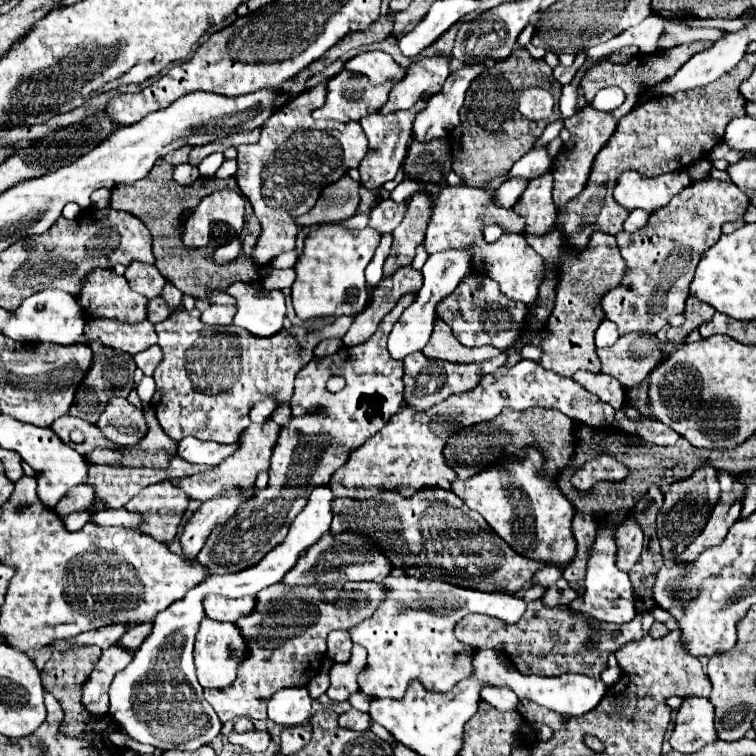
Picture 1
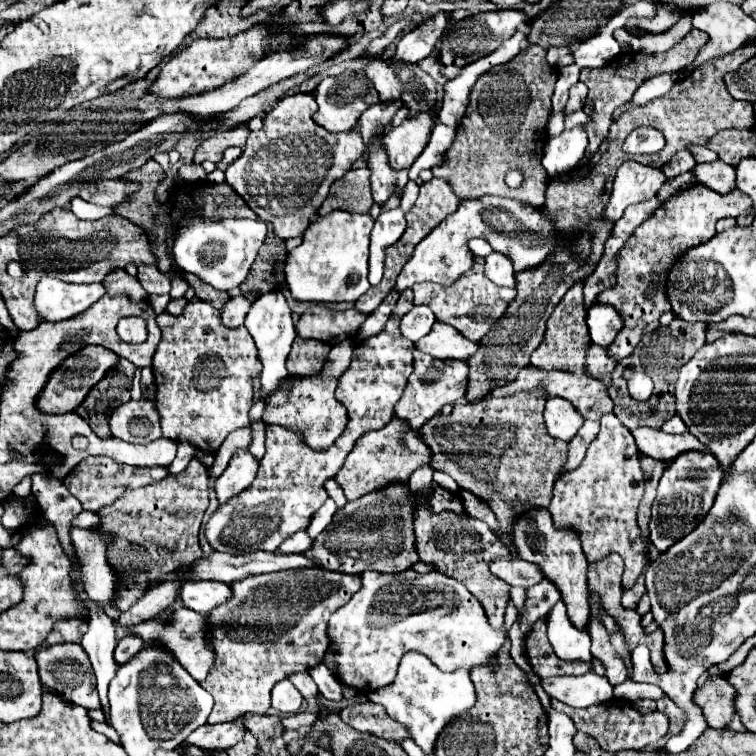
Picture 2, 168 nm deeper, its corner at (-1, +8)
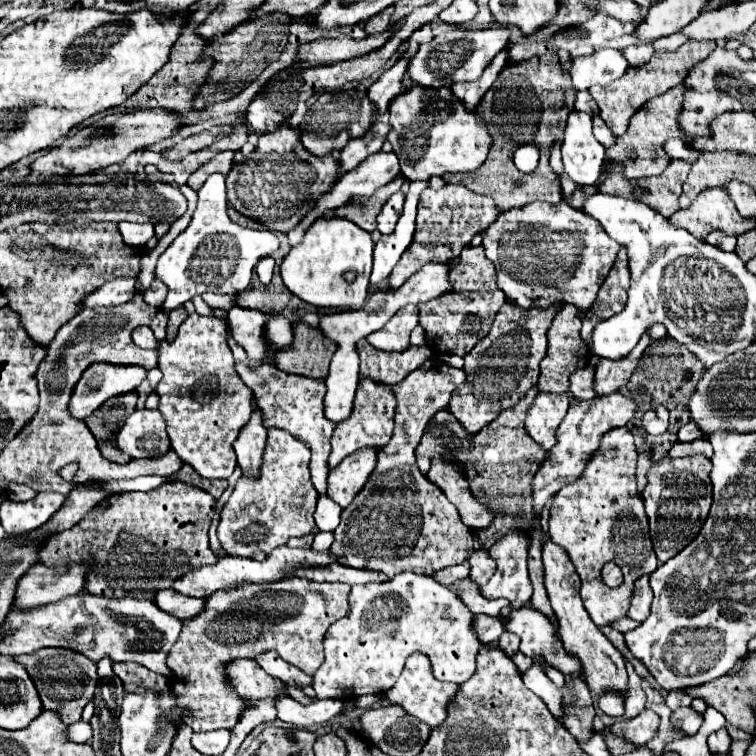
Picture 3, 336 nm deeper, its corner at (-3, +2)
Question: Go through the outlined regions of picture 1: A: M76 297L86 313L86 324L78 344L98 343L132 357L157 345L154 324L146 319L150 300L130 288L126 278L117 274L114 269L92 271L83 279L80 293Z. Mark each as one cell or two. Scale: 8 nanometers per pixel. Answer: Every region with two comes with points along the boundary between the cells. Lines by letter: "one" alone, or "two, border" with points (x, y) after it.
A: two, border (146, 319), (130, 322), (106, 316), (93, 316), (86, 320)

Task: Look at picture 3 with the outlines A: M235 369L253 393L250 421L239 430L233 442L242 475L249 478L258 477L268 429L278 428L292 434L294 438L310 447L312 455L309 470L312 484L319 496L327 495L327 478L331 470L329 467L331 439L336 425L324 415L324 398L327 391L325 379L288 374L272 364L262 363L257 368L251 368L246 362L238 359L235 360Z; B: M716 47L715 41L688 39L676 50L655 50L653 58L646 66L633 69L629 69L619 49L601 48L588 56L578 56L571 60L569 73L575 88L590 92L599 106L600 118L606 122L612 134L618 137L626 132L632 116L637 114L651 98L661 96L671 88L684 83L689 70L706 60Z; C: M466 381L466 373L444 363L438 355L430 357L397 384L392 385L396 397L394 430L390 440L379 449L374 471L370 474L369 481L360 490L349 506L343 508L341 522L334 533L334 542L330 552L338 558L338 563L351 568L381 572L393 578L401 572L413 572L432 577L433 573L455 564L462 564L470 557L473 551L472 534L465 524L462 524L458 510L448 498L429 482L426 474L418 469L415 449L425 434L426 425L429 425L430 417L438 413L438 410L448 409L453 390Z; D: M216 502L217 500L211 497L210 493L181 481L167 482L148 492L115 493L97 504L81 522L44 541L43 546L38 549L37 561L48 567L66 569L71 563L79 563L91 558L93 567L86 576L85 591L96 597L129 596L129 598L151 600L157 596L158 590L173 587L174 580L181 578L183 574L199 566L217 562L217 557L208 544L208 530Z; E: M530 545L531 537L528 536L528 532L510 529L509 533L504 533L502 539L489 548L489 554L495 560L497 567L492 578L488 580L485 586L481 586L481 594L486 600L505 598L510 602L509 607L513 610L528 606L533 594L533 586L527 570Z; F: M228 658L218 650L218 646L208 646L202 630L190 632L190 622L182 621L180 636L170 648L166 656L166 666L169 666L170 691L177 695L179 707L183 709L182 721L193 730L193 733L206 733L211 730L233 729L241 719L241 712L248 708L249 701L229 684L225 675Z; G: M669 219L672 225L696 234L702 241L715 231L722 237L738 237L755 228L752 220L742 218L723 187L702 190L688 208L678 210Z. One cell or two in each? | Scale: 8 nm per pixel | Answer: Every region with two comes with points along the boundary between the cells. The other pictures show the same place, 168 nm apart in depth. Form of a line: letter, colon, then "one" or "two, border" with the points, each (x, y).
A: two, border (253, 397), (262, 412), (262, 424), (267, 429)
B: two, border (628, 68), (618, 79), (609, 84), (595, 84), (589, 90)
C: one
D: one
E: one
F: one
G: one

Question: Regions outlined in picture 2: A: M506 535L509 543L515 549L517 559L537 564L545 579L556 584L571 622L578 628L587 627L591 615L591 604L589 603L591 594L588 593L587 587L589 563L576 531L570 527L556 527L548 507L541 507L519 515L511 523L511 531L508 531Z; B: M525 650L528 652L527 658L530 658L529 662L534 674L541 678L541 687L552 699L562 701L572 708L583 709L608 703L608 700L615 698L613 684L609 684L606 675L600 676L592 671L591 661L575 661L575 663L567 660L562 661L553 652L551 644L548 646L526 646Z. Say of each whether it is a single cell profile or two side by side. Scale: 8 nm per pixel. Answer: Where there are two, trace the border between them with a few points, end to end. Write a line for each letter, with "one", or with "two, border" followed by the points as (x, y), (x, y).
A: one
B: two, border (591, 671), (582, 674), (557, 674), (541, 679)

